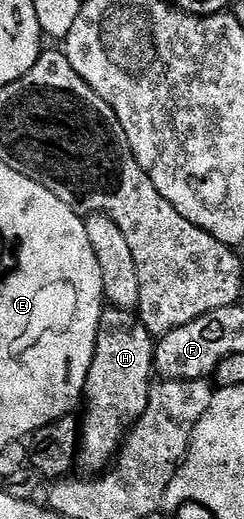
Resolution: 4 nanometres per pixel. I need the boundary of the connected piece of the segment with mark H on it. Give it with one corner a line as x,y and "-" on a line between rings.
112,306
104,309
97,332
93,364
83,389
87,411
81,414
77,462
80,467
87,469
84,471
88,475
98,475
114,463
130,430
148,407
154,375
154,343
154,337
136,313

